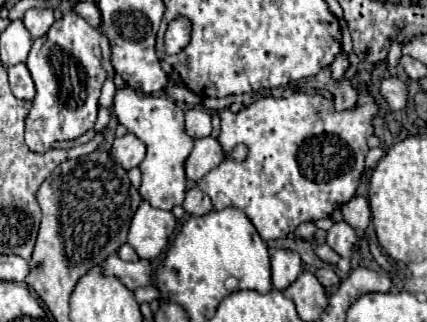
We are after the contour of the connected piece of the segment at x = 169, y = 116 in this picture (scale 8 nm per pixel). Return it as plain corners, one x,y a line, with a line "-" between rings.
120,87
114,95
112,113
120,125
124,125
146,145
146,157
140,163
142,199
146,199
152,207
166,211
170,211
174,205
182,205
186,195
184,161
194,145
194,141
184,133
184,111
166,95
138,95
132,87

